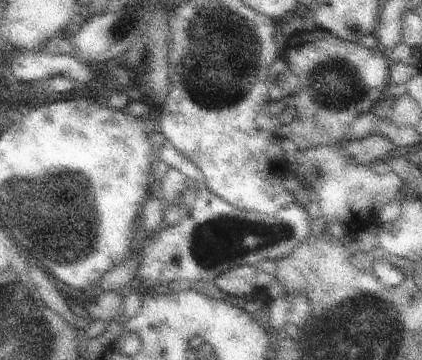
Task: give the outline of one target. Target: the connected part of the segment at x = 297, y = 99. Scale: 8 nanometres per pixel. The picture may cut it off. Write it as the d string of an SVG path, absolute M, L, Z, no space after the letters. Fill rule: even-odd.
M319 27L311 33L295 33L285 39L283 59L289 71L299 79L299 91L281 101L273 101L269 115L279 125L279 115L283 109L295 109L297 117L291 125L279 125L279 139L287 137L295 143L297 151L309 147L331 147L343 145L351 127L359 115L365 115L381 99L387 97L385 89L389 87L389 59L383 49L371 51L359 43L349 43L333 33L321 31Z

